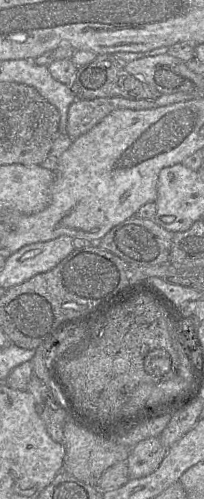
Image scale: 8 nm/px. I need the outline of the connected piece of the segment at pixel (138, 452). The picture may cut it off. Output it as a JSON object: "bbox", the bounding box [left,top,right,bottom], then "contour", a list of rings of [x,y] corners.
{"bbox":[126,437,167,479],"contour":[[[150,437],[137,443],[126,460],[129,479],[141,478],[154,472],[167,451],[159,437]]]}

